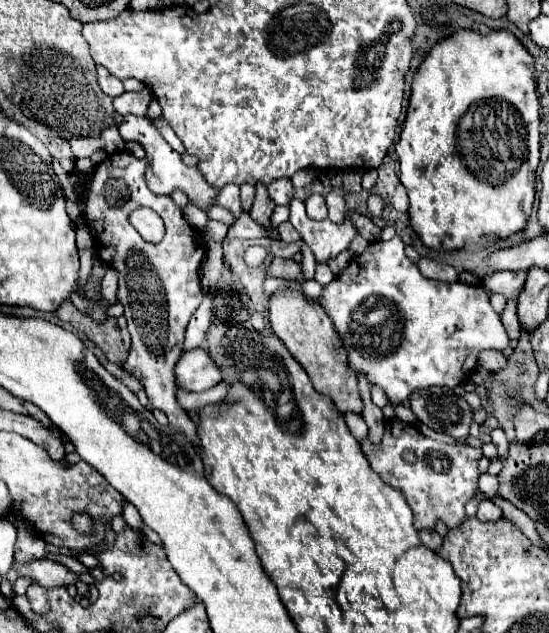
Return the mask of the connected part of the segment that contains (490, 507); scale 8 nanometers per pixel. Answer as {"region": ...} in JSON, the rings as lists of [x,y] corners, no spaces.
{"region":[[[482,500],[478,505],[476,517],[481,522],[496,521],[502,517],[502,513],[490,501]]]}

